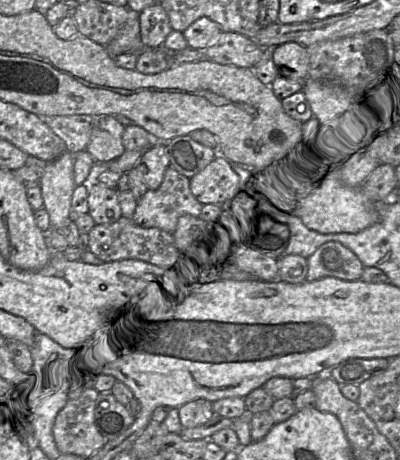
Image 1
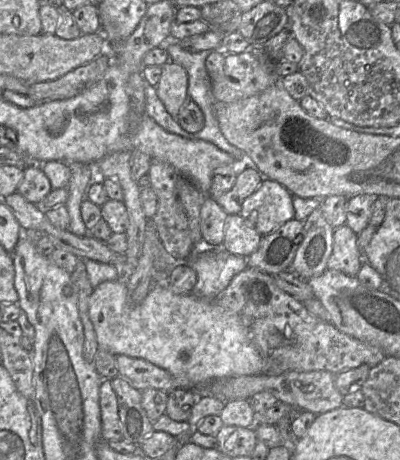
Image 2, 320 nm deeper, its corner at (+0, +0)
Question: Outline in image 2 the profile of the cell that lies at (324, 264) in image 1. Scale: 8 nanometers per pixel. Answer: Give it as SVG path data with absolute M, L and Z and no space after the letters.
M346 224L334 229L333 250L327 269L357 276L364 258L357 245L358 235Z

